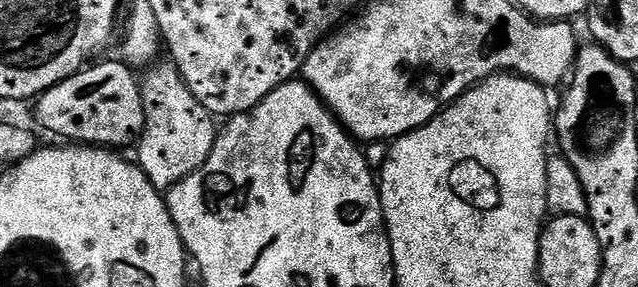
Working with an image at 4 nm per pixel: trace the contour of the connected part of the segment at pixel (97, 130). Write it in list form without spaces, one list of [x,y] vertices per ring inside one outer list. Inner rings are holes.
[[[124,60],[105,61],[102,65],[90,64],[74,77],[65,77],[36,98],[37,121],[57,139],[94,147],[108,147],[114,151],[124,150],[124,145],[136,146],[144,131],[144,101],[141,98],[141,81],[138,74]]]

